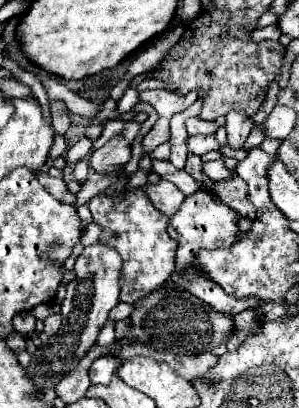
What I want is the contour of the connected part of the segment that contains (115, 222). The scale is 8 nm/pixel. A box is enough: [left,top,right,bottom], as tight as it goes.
[90,188,176,304]

